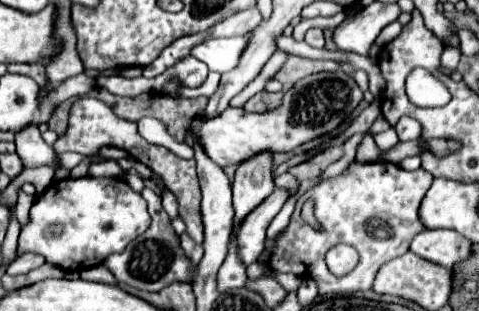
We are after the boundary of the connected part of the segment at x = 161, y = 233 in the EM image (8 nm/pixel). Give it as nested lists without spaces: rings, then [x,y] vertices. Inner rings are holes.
[[[145,187],[141,191],[141,195],[149,205],[149,215],[153,219],[151,227],[143,235],[133,239],[125,247],[125,251],[109,255],[105,259],[105,265],[113,271],[117,281],[131,285],[135,289],[143,289],[143,291],[161,291],[165,285],[169,285],[173,281],[191,281],[195,267],[189,265],[189,261],[185,261],[183,249],[179,247],[179,237],[175,235],[171,221],[161,207],[161,195],[149,187]]]

